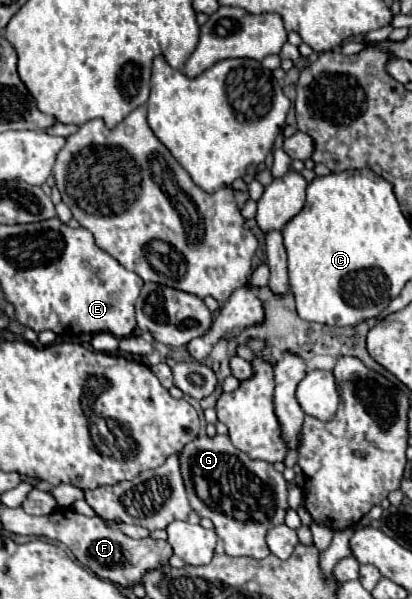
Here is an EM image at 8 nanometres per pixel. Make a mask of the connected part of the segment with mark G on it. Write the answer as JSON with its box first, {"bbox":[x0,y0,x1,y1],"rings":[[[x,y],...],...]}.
{"bbox":[181,436,287,559],"rings":[[[199,436],[181,450],[181,472],[189,494],[191,508],[215,524],[219,536],[217,554],[251,556],[262,559],[270,554],[265,544],[269,528],[283,524],[287,514],[287,482],[273,464],[251,460],[245,452],[237,450],[229,436]]]}

